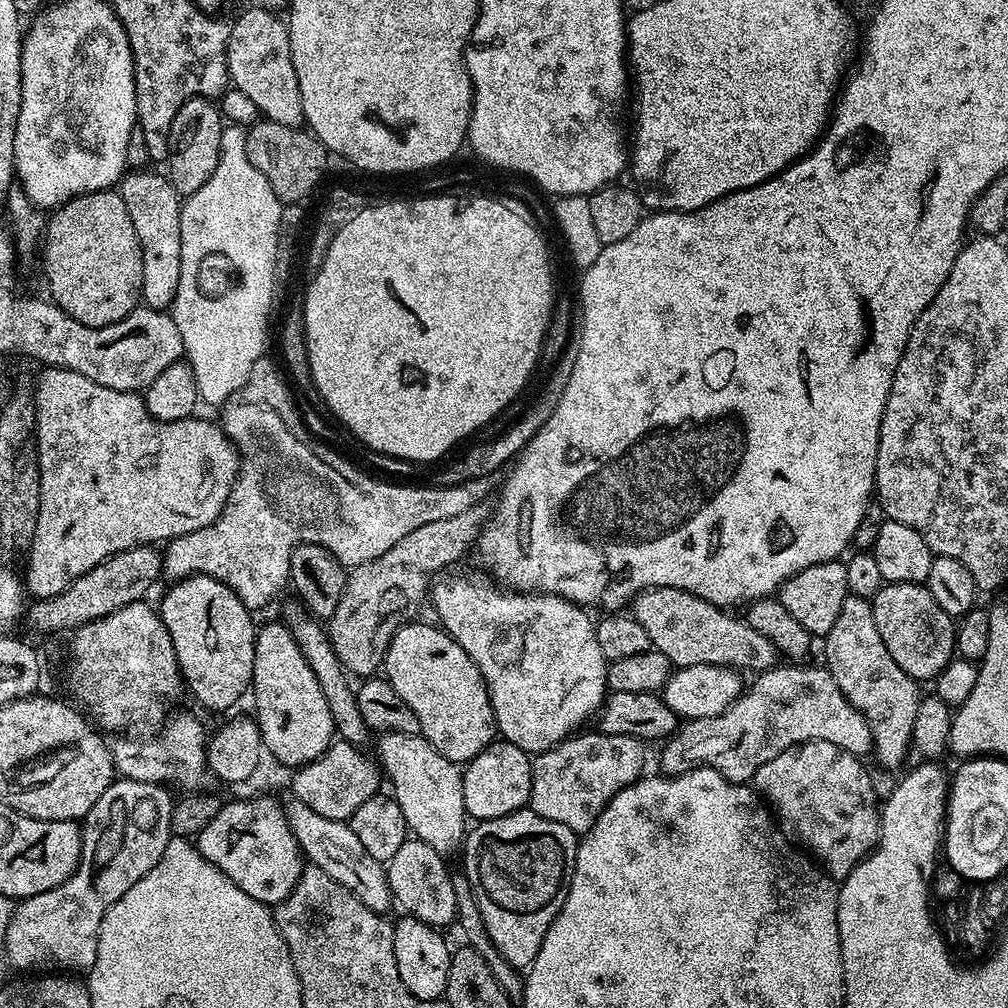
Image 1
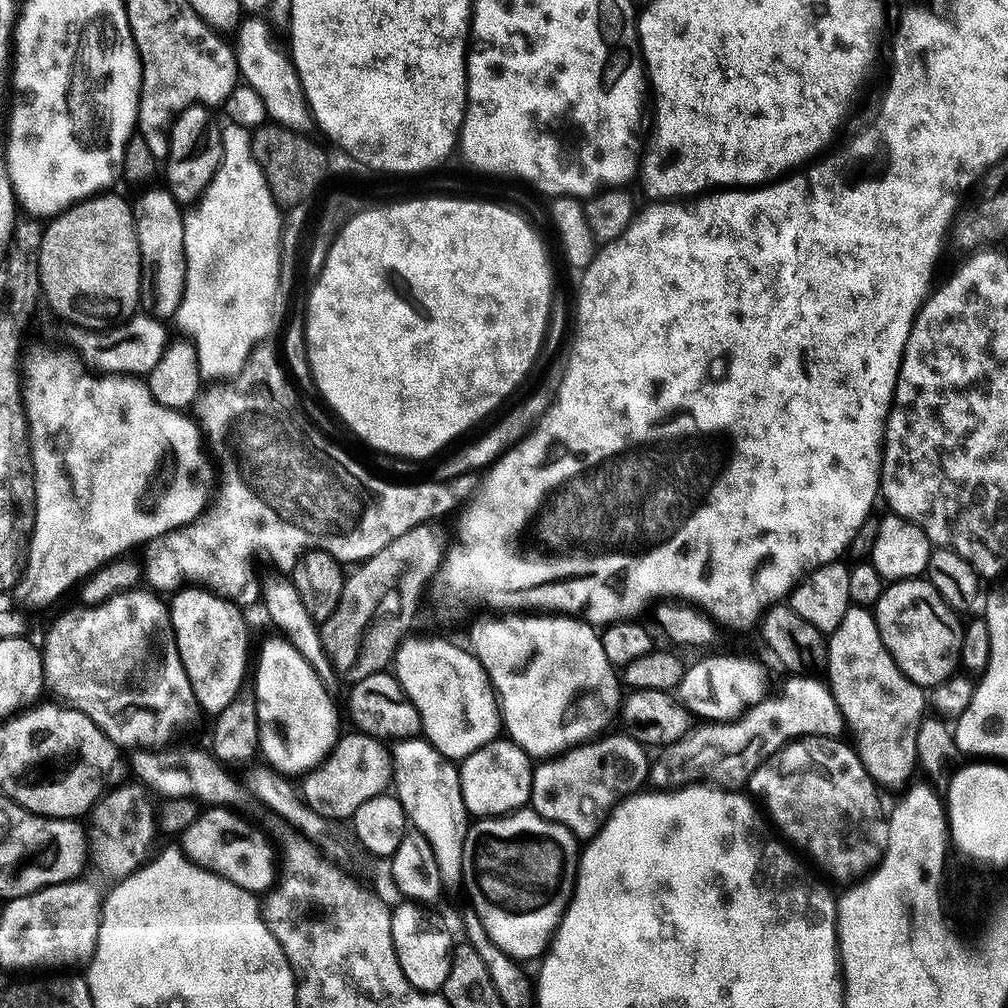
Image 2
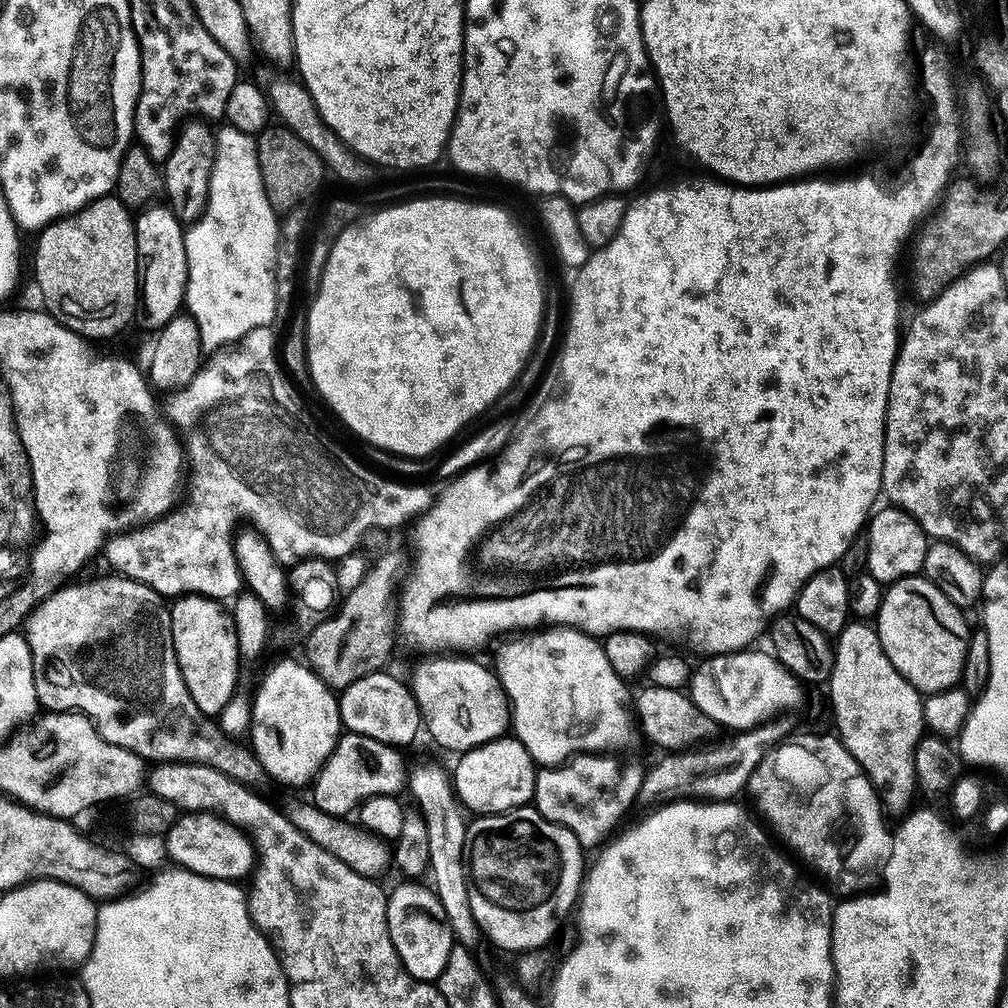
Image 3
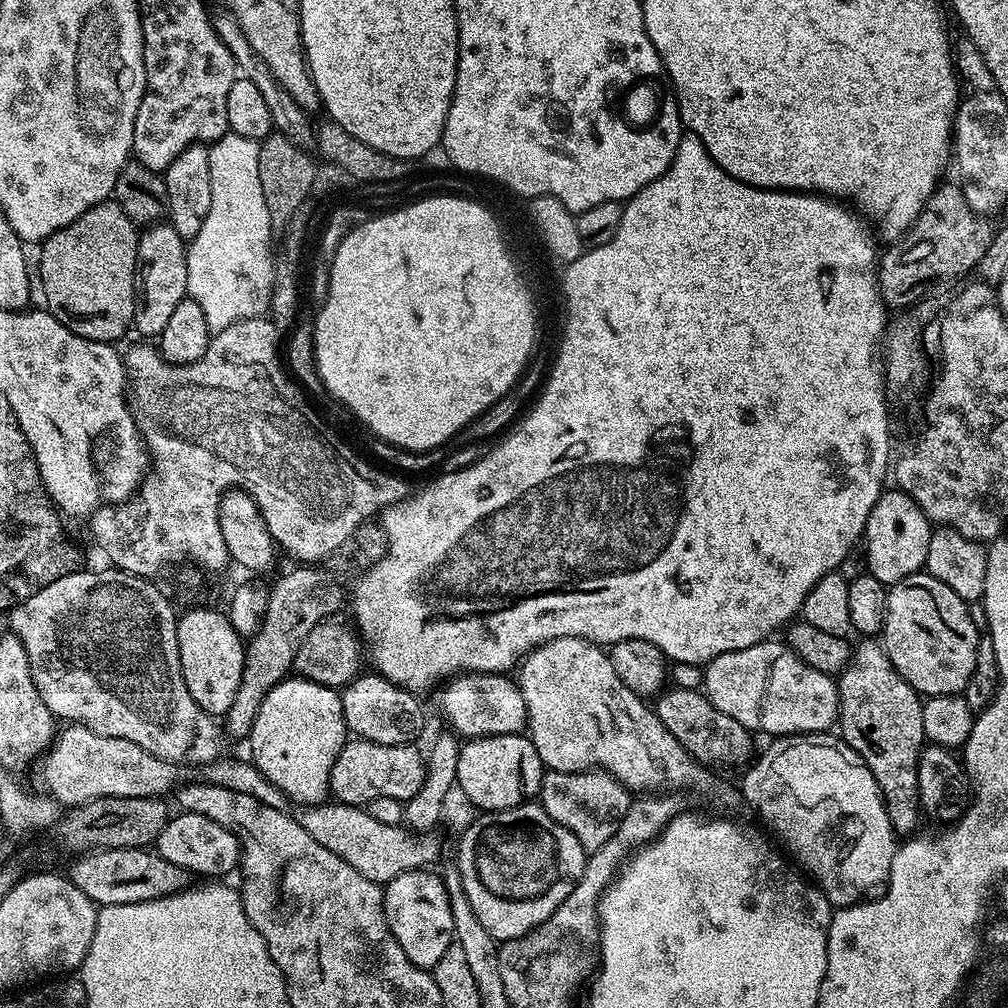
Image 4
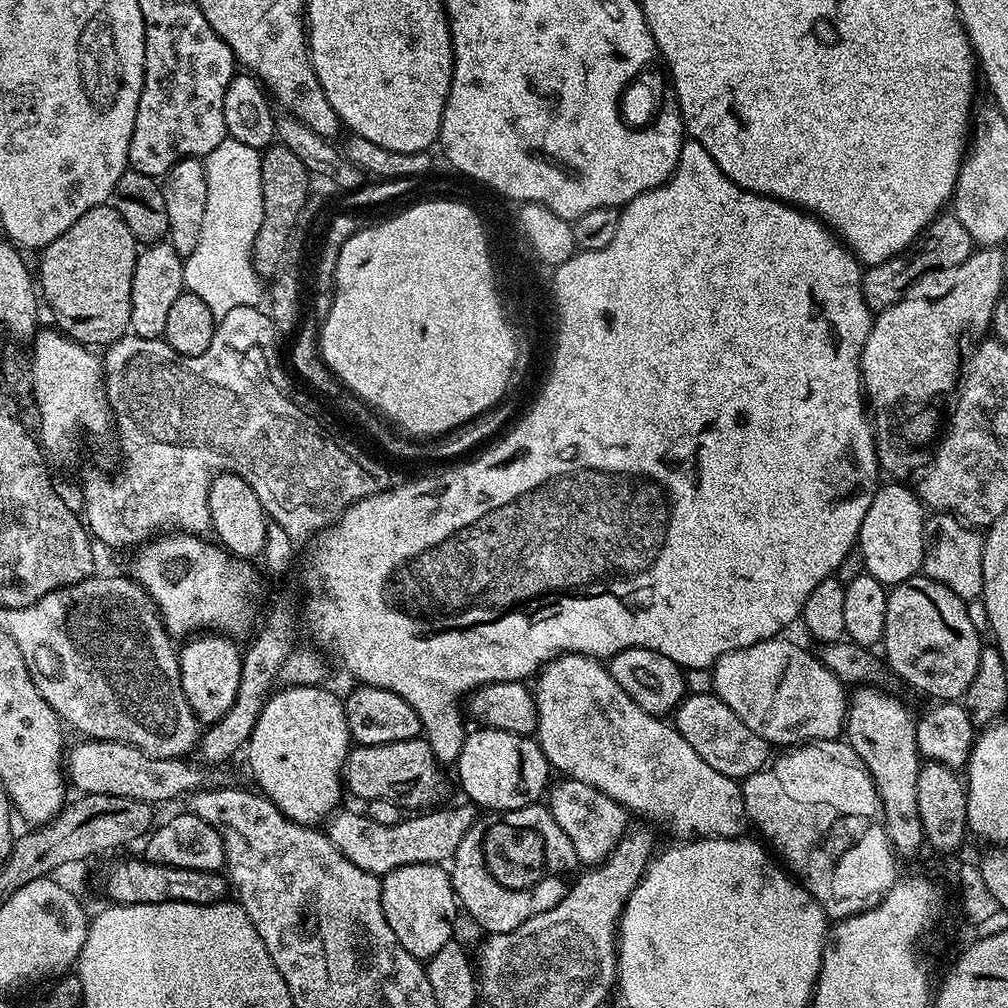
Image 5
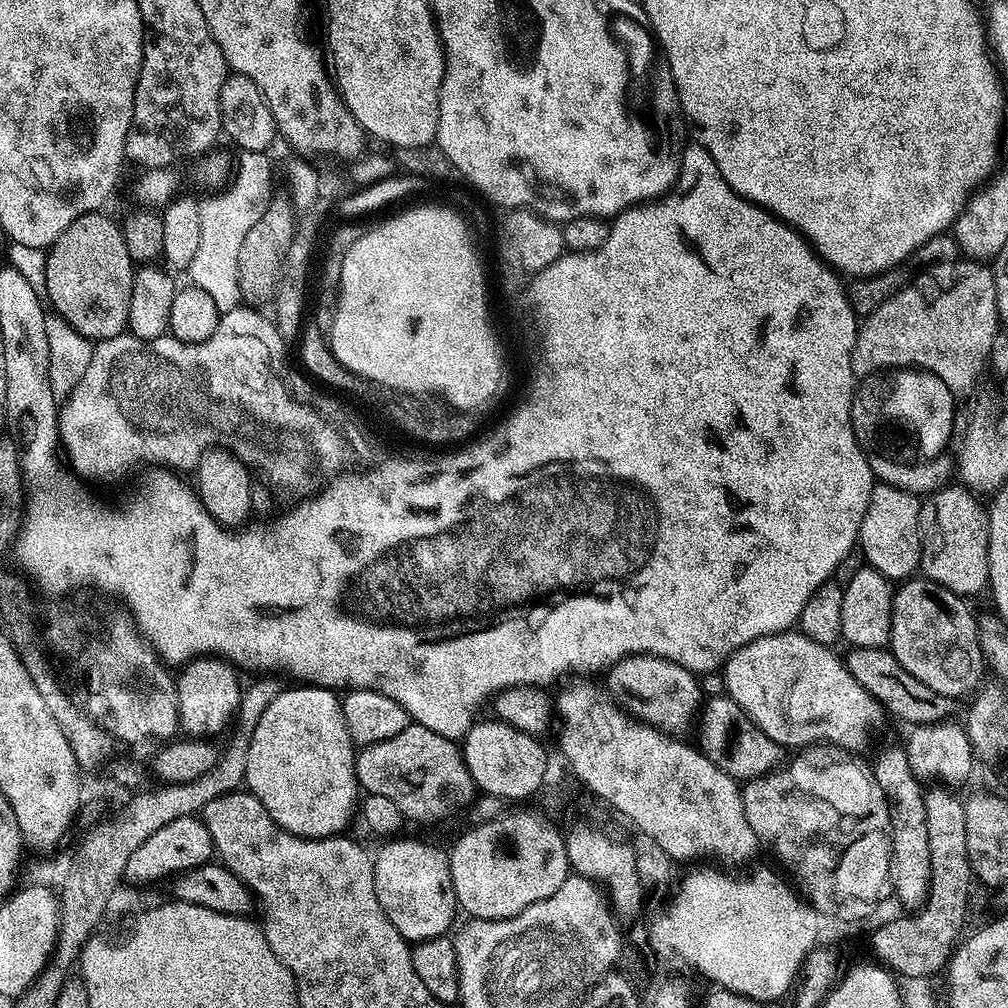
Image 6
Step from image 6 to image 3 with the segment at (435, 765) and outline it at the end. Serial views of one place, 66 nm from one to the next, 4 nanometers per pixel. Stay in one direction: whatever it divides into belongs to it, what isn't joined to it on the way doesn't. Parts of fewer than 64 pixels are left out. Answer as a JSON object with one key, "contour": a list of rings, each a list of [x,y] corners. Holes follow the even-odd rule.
{"contour":[[[345,731],[310,785],[311,802],[318,810],[347,817],[370,798],[396,796],[400,791],[403,793],[406,788],[406,768],[404,772],[404,760],[400,757],[400,752],[399,747]]]}

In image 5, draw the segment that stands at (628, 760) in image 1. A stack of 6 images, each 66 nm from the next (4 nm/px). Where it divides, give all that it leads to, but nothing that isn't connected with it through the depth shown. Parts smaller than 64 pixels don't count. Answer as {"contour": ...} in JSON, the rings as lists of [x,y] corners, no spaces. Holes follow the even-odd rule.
{"contour":[[[560,778],[555,784],[556,781],[547,789],[546,807],[552,813],[554,822],[562,826],[562,834],[570,838],[570,846],[574,846],[577,861],[584,866],[603,862],[630,827],[628,809],[586,782]]]}

